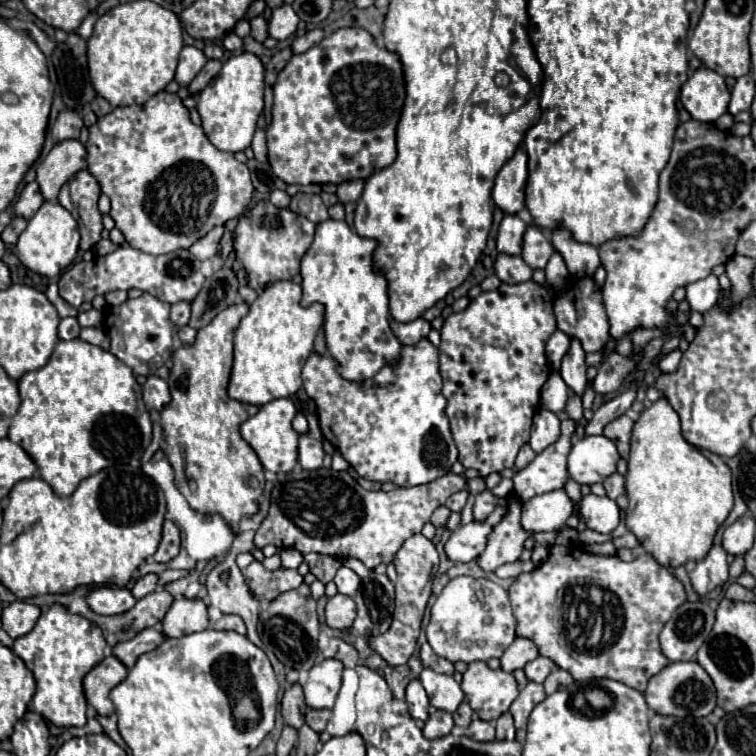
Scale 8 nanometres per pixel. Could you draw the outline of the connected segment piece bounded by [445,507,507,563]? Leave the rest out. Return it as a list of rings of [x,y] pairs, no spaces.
[[[495,509],[487,519],[483,521],[471,521],[467,525],[461,525],[457,531],[451,533],[449,541],[445,543],[445,553],[453,563],[467,563],[477,559],[485,545],[491,529],[505,517],[505,509]]]

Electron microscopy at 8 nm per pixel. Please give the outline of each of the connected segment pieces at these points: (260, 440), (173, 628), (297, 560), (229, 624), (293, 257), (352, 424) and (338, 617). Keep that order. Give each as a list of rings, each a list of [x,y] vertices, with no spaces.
[[[275,399],[267,405],[263,405],[257,415],[249,417],[241,425],[241,435],[249,445],[253,443],[253,451],[257,453],[263,469],[273,471],[273,473],[289,473],[295,467],[297,441],[299,441],[299,435],[291,427],[291,419],[295,417],[295,413],[297,413],[297,409],[293,405],[293,399]]]
[[[179,597],[173,601],[167,617],[163,617],[165,637],[183,637],[189,633],[205,631],[209,627],[207,605],[201,599]]]
[[[283,549],[281,551],[281,569],[297,569],[303,561],[303,555],[297,549]]]
[[[223,615],[217,623],[215,623],[217,631],[235,631],[239,635],[245,635],[245,623],[241,617],[237,615]]]
[[[269,201],[257,203],[251,211],[247,211],[235,229],[235,251],[241,261],[241,265],[247,271],[249,287],[253,287],[257,293],[265,289],[265,285],[271,281],[281,279],[293,279],[299,273],[301,257],[309,249],[315,233],[315,223],[309,221],[303,215],[297,215],[289,209],[277,209]]]
[[[427,339],[403,347],[397,367],[381,369],[371,379],[371,385],[351,385],[349,381],[343,381],[339,373],[335,373],[335,361],[327,355],[321,357],[311,353],[303,367],[303,389],[317,403],[317,417],[323,437],[343,455],[359,477],[377,483],[393,483],[397,487],[429,485],[451,473],[451,467],[457,461],[457,447],[445,417],[447,399],[441,393],[441,385],[437,347],[433,347]]]
[[[337,593],[335,597],[331,597],[327,601],[325,607],[325,617],[327,617],[327,625],[333,629],[351,629],[353,619],[357,615],[355,603],[351,597]]]

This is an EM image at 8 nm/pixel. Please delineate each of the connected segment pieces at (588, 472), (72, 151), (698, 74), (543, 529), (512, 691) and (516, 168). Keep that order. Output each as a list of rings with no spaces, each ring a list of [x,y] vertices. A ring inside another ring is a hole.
[[[603,435],[583,437],[573,443],[569,453],[569,477],[579,485],[603,483],[615,473],[619,453],[615,443]]]
[[[79,141],[57,143],[37,167],[37,183],[45,201],[57,201],[59,189],[77,171],[87,167],[85,147]]]
[[[699,67],[681,87],[679,99],[693,119],[713,123],[727,111],[729,89],[719,73]]]
[[[563,489],[551,491],[523,503],[521,527],[531,535],[559,531],[571,513],[573,513],[573,503],[565,495],[565,491]]]
[[[483,661],[467,667],[461,687],[465,693],[465,703],[469,703],[483,721],[495,721],[499,715],[509,711],[511,703],[519,695],[517,681],[511,673],[503,669],[493,671]]]
[[[523,149],[503,165],[495,179],[493,187],[493,201],[495,205],[507,213],[507,215],[517,215],[525,207],[525,197],[523,189],[527,183],[527,155]]]

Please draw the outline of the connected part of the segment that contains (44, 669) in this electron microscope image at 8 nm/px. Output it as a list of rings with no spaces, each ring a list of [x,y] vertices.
[[[53,605],[47,611],[43,611],[43,615],[39,617],[37,625],[33,627],[31,633],[15,639],[13,645],[13,653],[19,655],[25,665],[31,669],[31,673],[35,675],[37,681],[37,693],[33,695],[33,711],[39,713],[41,717],[45,717],[49,723],[57,725],[57,727],[83,727],[87,723],[87,699],[83,693],[83,677],[105,657],[103,649],[107,647],[107,643],[101,643],[101,629],[91,623],[89,619],[81,617],[81,615],[69,615],[65,607],[61,605]]]

